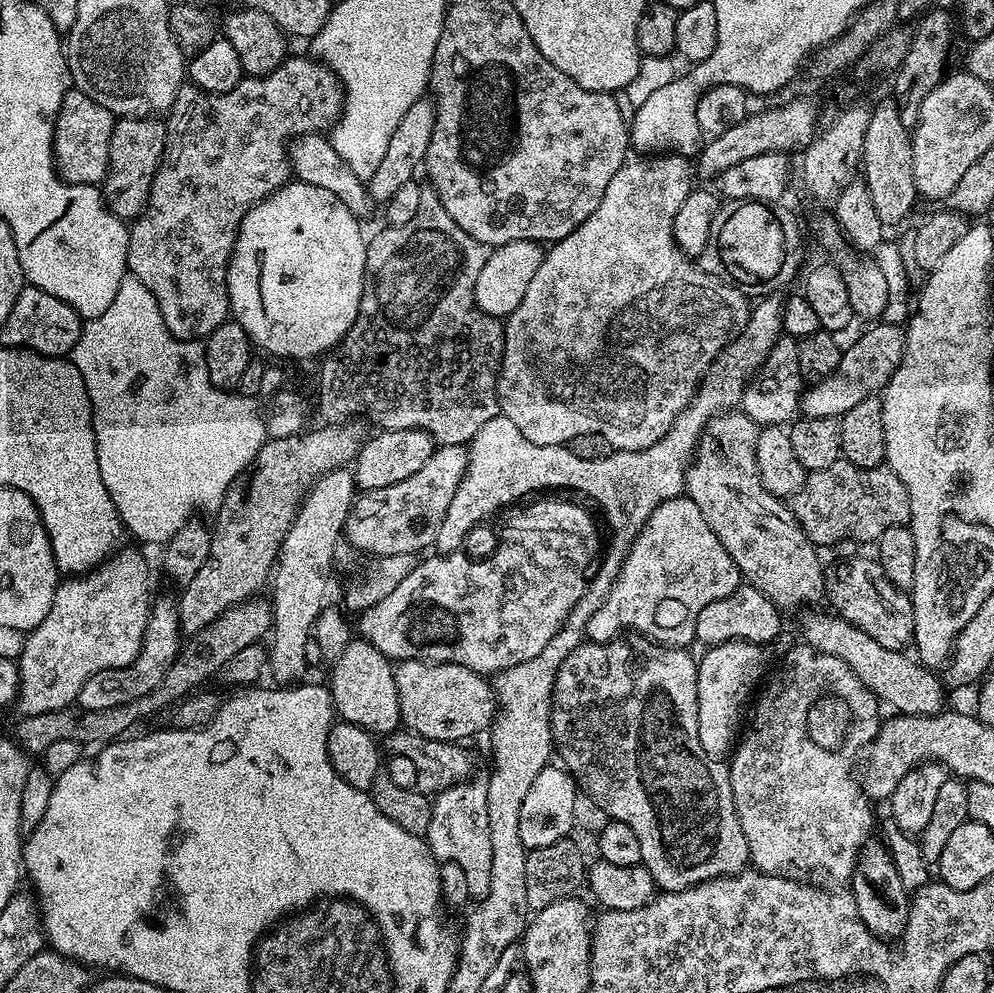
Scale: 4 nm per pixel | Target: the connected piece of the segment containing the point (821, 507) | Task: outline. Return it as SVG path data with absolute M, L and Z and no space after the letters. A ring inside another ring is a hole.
M843 458L836 460L833 465L830 465L825 469L809 471L804 477L804 485L802 488L795 492L790 498L790 507L794 514L794 518L800 524L801 530L805 532L812 540L812 543L817 546L823 546L823 544L836 544L839 540L869 540L869 542L875 542L879 540L882 534L886 534L886 530L890 530L890 526L898 526L899 524L907 525L912 519L912 515L910 514L910 494L906 494L906 486L898 478L898 474L891 472L887 466L878 468L859 468Z

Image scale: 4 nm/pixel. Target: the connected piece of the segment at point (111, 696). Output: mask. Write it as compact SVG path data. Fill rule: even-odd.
M153 599L138 658L134 658L134 662L124 668L102 670L94 674L94 678L90 678L86 686L82 686L79 707L84 710L106 710L110 706L122 706L122 702L134 702L142 698L142 694L150 694L150 690L154 690L154 686L162 682L166 670L170 670L174 658L180 653L181 645L180 609L177 601Z

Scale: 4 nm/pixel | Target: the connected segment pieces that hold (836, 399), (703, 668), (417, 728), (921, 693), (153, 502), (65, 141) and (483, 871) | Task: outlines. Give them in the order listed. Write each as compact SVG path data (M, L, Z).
M876 322L865 328L868 329L849 348L847 345L841 351L838 370L834 370L834 374L805 387L804 394L800 397L800 412L805 417L839 418L846 414L846 410L858 406L862 398L883 393L904 357L905 329L899 324L885 322Z
M731 640L714 644L705 652L708 653L704 657L702 655L699 657L696 666L698 738L702 742L702 750L706 750L706 754L724 758L733 751L734 745L737 743L738 733L741 731L742 721L746 716L745 708L750 697L757 691L758 685L765 679L766 673L769 671L768 656L764 653L767 652L765 645L751 644L745 640Z
M401 660L394 668L394 682L398 686L398 706L400 707L401 725L417 736L431 740L467 741L467 736L475 732L491 729L496 719L498 701L491 683L488 684L481 673L457 664L427 664L421 660Z
M806 615L802 620L801 639L820 653L830 654L846 662L863 685L870 689L881 703L887 707L894 706L897 713L932 716L943 711L944 684L942 680L938 680L938 674L933 669L919 664L912 656L908 657L905 651L886 650L864 631L858 630L839 616L832 616Z
M126 274L122 278L122 286L118 286L118 294L114 294L114 302L110 302L110 307L106 309L98 318L87 321L81 327L80 337L78 342L74 346L74 350L70 354L72 365L78 370L78 374L82 374L82 382L86 382L86 390L88 391L88 397L92 403L92 425L94 426L94 434L96 435L96 449L98 450L98 470L102 470L102 482L106 482L106 490L110 494L110 498L114 502L114 506L118 510L120 520L123 521L127 531L132 532L140 540L145 540L148 544L157 544L157 546L163 546L167 544L170 538L174 538L174 534L178 534L178 530L182 530L182 526L187 524L189 520L193 519L197 514L204 514L200 512L209 512L209 514L215 514L219 510L219 506L223 501L224 496L227 494L228 487L242 475L249 468L249 464L254 460L258 454L260 447L266 441L265 431L265 417L262 415L262 408L256 405L257 401L250 396L241 396L239 394L233 394L231 391L223 388L216 388L214 382L210 382L210 370L206 370L206 354L204 353L203 343L199 340L179 340L174 338L174 334L170 334L170 330L166 326L166 322L162 318L162 310L158 310L158 302L154 298L154 294L150 294L150 290L146 290L146 286L142 286L142 282L138 282L138 278L131 274Z
M69 90L56 115L56 129L52 143L52 158L65 184L103 185L108 173L110 134L116 120L106 106L98 106L94 98L84 92Z
M469 778L462 784L455 784L446 790L435 793L426 839L428 849L437 861L457 864L462 866L462 870L466 870L466 886L469 897L482 898L490 890L490 830L486 822L486 794L488 790L483 779L476 779Z

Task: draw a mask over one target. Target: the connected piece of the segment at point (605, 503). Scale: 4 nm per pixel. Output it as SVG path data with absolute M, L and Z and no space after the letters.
M779 295L759 297L751 305L746 326L720 351L718 358L714 358L687 408L682 410L682 414L678 414L678 418L674 418L674 422L666 430L666 434L658 438L658 442L646 446L644 450L613 450L606 458L593 460L577 458L570 454L567 446L542 446L538 442L530 442L530 438L526 438L526 434L522 434L522 430L518 430L518 426L514 426L514 422L510 422L510 418L503 414L490 418L490 422L486 422L486 426L482 426L482 430L478 430L478 434L474 434L474 438L466 445L468 465L462 482L458 482L458 488L450 498L450 508L446 510L446 516L438 526L435 551L447 554L463 549L468 531L479 520L486 519L491 512L496 512L531 492L540 492L543 488L569 488L572 492L589 496L604 511L608 528L612 531L612 541L606 544L608 557L599 561L598 567L591 573L590 586L576 603L574 621L576 620L576 628L582 630L586 622L590 622L594 610L598 610L598 606L606 602L606 594L610 594L622 570L622 562L650 514L662 502L684 492L684 473L692 462L696 444L700 441L705 426L712 421L713 416L719 416L721 412L735 409L739 405L749 380L766 362L774 342L778 342L784 332L783 313L784 300Z

